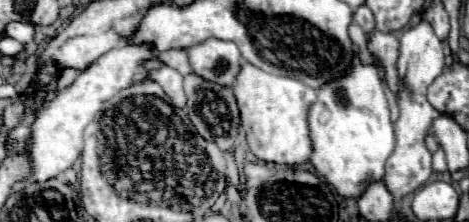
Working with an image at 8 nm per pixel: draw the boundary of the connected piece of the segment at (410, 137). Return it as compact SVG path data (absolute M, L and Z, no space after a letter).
M421 20L417 26L409 28L401 36L401 50L399 50L399 78L401 78L401 90L399 90L399 120L395 122L395 138L397 146L395 152L387 160L387 172L385 172L385 186L395 198L395 204L401 202L405 194L415 192L421 184L425 184L431 176L431 152L425 148L425 134L431 130L431 122L439 116L439 112L427 102L427 88L429 84L441 74L445 66L443 58L443 46L435 32L431 30L431 24L427 20Z

